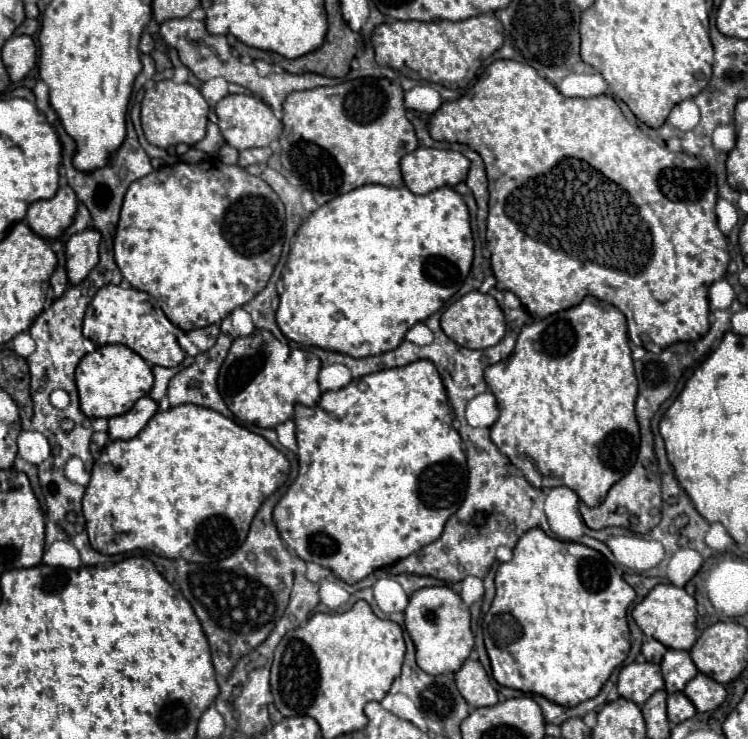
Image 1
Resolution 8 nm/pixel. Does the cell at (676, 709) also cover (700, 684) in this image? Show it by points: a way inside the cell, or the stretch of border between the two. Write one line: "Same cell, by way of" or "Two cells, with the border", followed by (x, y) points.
Two cells, with the border (683, 692), (691, 700), (691, 703), (693, 703), (698, 713)

